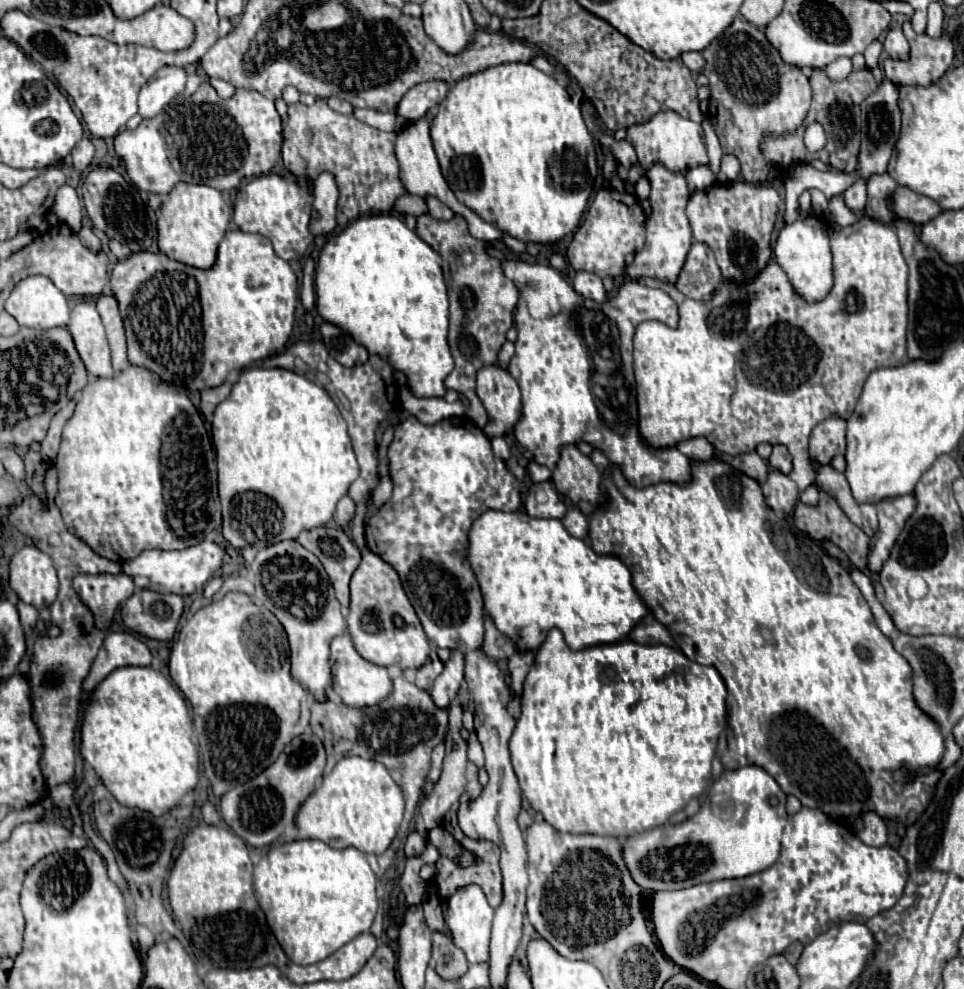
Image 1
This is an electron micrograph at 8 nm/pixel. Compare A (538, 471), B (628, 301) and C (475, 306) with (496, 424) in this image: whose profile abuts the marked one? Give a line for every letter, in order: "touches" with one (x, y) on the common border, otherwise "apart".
A: apart
B: touches (521, 398)
C: touches (478, 395)

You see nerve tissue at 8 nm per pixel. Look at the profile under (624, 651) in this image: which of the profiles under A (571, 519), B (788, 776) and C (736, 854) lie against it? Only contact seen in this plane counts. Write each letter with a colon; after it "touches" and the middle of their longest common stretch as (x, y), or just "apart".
A: apart
B: touches (705, 665)
C: touches (645, 830)

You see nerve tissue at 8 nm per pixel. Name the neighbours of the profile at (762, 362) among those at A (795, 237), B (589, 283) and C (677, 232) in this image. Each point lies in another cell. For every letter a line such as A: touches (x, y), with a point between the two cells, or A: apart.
A: touches (831, 271)
B: apart
C: touches (657, 279)

